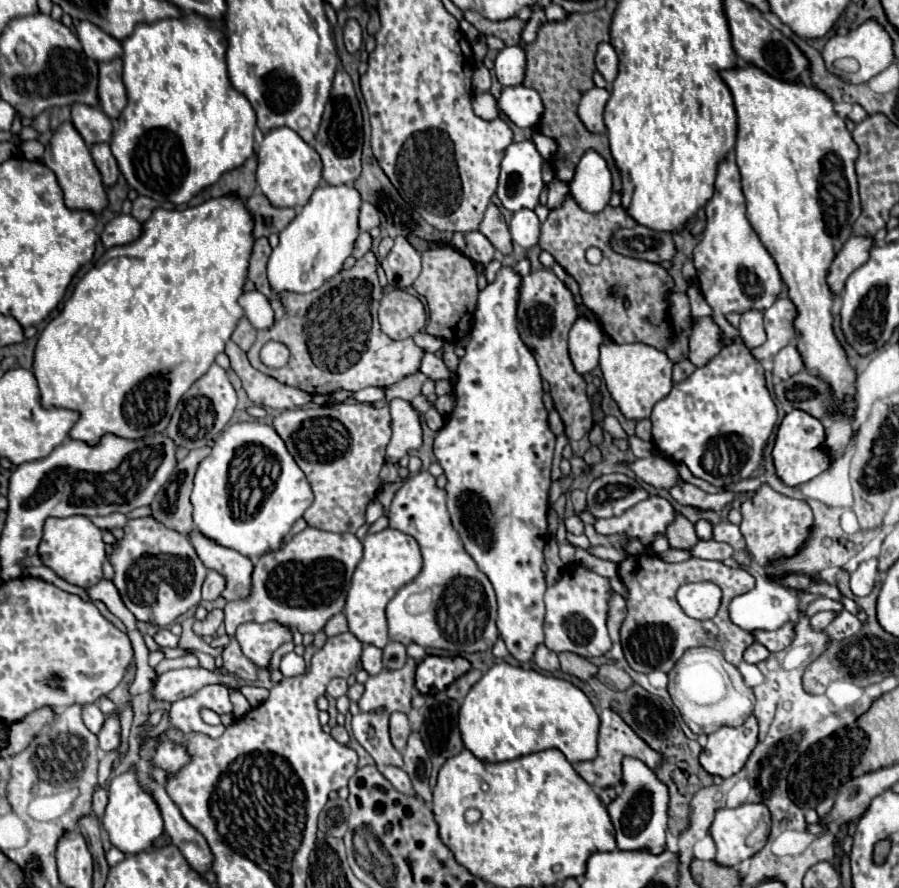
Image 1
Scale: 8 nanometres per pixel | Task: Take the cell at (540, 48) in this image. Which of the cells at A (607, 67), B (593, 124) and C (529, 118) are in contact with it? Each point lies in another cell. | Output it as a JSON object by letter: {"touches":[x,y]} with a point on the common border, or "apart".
{"A":{"touches":[595,54]},"B":{"touches":[581,119]},"C":{"touches":[541,101]}}

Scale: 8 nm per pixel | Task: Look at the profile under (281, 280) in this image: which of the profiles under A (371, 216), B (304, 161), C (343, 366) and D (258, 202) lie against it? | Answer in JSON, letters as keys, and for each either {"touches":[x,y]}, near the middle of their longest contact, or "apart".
{"A":{"touches":[358,217]},"B":{"touches":[310,196]},"C":{"touches":[312,290]},"D":{"touches":[290,222]}}

